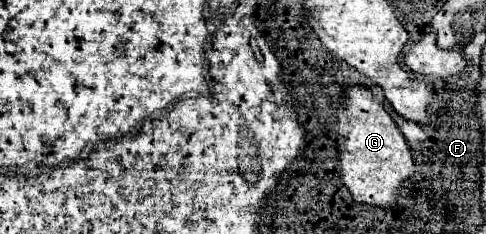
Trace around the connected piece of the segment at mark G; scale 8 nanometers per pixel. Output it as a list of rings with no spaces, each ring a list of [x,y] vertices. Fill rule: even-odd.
[[[347,84],[345,88],[349,90],[345,92],[345,106],[337,112],[341,166],[339,178],[355,202],[365,202],[381,208],[393,206],[401,182],[413,172],[413,156],[409,144],[369,88],[361,84]]]

